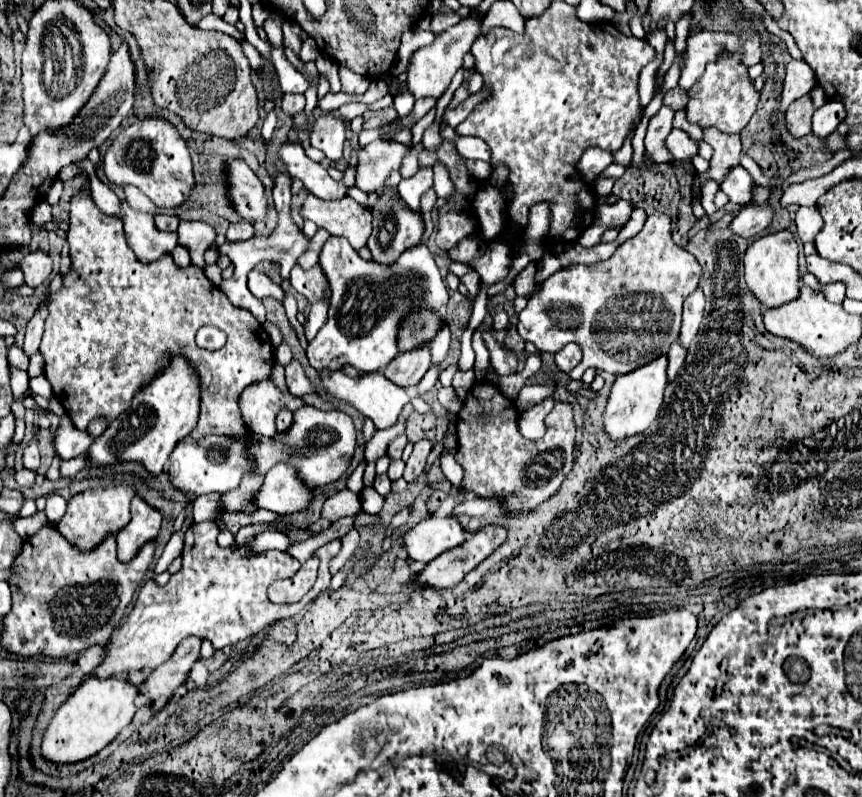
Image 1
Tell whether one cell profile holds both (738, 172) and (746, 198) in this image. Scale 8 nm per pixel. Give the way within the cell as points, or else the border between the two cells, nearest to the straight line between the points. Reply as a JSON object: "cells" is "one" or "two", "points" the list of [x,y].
{"cells":"one","points":[[740,186]]}

